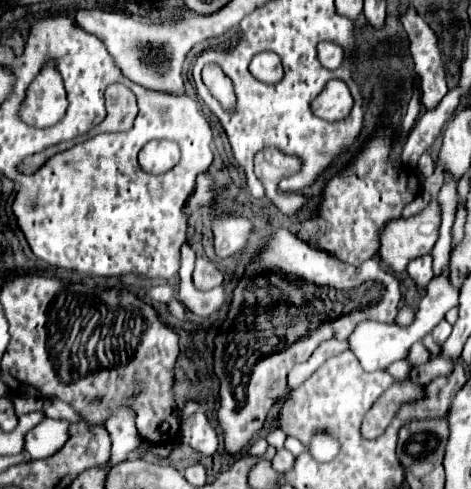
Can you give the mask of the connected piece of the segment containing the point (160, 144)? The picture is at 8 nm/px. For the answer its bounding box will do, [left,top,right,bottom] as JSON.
[138,140,180,174]

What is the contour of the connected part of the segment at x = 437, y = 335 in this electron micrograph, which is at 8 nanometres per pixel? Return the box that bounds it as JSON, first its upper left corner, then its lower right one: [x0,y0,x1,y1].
[432,320,452,346]

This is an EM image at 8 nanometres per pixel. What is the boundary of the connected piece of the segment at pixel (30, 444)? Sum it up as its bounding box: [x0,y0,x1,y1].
[26,418,68,460]

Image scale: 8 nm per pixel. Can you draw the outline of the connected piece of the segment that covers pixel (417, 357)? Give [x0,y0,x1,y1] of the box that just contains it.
[408,344,430,366]

